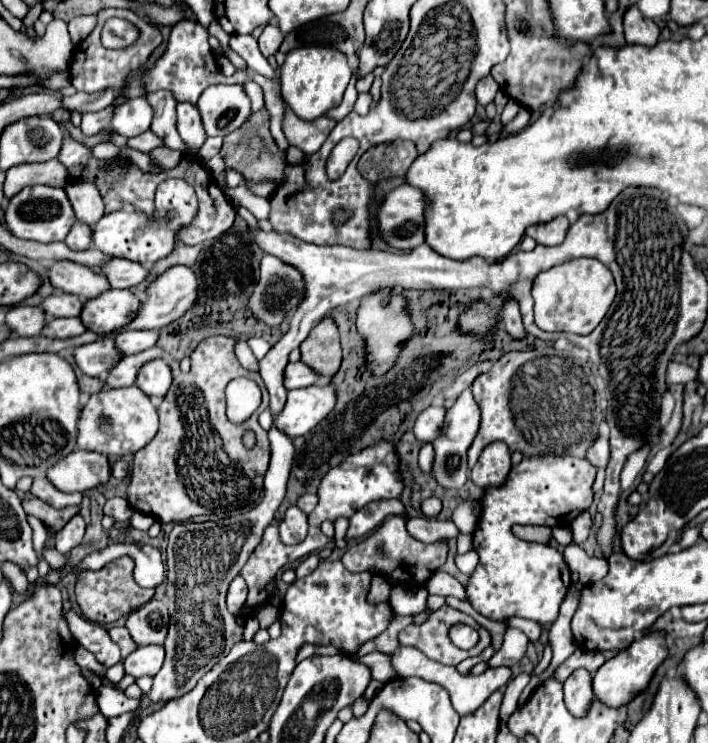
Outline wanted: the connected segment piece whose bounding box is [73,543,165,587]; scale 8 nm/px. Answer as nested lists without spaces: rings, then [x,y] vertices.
[[[111,543],[105,549],[89,553],[79,565],[75,565],[75,573],[81,571],[97,571],[105,563],[129,555],[135,561],[135,581],[141,587],[157,587],[165,579],[165,567],[159,549],[141,543]]]

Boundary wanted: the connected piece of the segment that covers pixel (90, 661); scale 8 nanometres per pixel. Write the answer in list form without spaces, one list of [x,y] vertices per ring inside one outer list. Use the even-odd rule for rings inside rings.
[[[79,646],[74,652],[74,660],[81,667],[87,667],[94,671],[99,671],[104,668],[104,665],[101,665],[96,659],[95,656],[84,649],[82,646]]]

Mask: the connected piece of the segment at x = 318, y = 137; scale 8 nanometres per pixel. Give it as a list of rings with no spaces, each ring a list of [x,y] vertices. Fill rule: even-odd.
[[[283,101],[283,105],[285,105],[283,133],[289,141],[289,145],[301,149],[307,155],[317,153],[321,149],[321,145],[325,143],[327,135],[331,133],[331,129],[337,125],[337,121],[331,117],[319,117],[315,121],[303,121],[291,111],[291,107],[285,101]]]

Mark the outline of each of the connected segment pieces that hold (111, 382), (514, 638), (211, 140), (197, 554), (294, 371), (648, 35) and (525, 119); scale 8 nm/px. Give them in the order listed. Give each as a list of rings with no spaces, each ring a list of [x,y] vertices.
[[[151,347],[143,353],[135,353],[135,355],[127,355],[127,357],[121,357],[119,363],[115,367],[109,369],[109,373],[105,375],[105,385],[109,387],[131,387],[135,383],[135,377],[137,377],[137,371],[143,363],[147,361],[153,361],[161,357],[161,349],[159,347]]]
[[[507,629],[505,633],[505,641],[503,641],[503,647],[491,657],[489,665],[491,667],[499,667],[499,665],[505,665],[505,667],[513,667],[521,657],[525,657],[525,649],[527,649],[527,635],[519,629]]]
[[[207,137],[207,141],[199,149],[199,161],[203,161],[205,165],[213,155],[219,153],[221,145],[223,145],[223,137]]]
[[[275,425],[269,429],[269,441],[271,441],[271,465],[269,465],[267,475],[265,475],[265,495],[263,495],[263,499],[261,499],[261,503],[257,507],[237,515],[235,521],[233,521],[233,517],[225,517],[221,521],[177,523],[173,527],[171,535],[169,535],[169,545],[167,545],[169,565],[167,565],[165,597],[169,601],[171,625],[169,625],[167,639],[163,643],[163,647],[165,647],[163,667],[155,675],[153,689],[147,693],[147,697],[153,703],[171,701],[171,699],[177,699],[177,697],[183,697],[185,693],[189,693],[195,687],[195,683],[217,663],[217,659],[221,655],[227,655],[229,649],[241,639],[243,629],[239,625],[235,625],[235,615],[231,615],[227,611],[227,607],[225,607],[225,593],[227,593],[227,587],[233,581],[233,577],[239,575],[239,571],[247,563],[249,555],[259,545],[263,529],[267,529],[267,525],[271,525],[271,521],[275,517],[275,511],[279,509],[279,505],[281,505],[281,501],[285,497],[285,485],[287,485],[287,479],[289,479],[289,473],[291,473],[291,467],[293,467],[293,457],[295,457],[293,441],[285,433],[281,433]]]
[[[303,361],[297,363],[289,363],[285,367],[285,389],[299,389],[299,387],[309,387],[319,379],[317,373],[313,373],[313,369],[309,369]]]
[[[631,5],[623,17],[625,25],[625,39],[629,45],[657,45],[661,37],[661,29],[647,17],[643,17],[637,5]]]
[[[522,106],[516,117],[510,123],[504,126],[504,133],[506,135],[518,133],[528,125],[530,118],[531,112]]]

